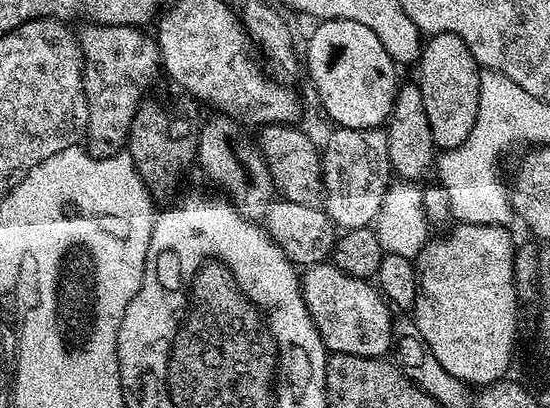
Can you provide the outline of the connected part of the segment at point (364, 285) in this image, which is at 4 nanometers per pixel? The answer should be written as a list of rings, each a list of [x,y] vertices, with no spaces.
[[[332,262],[308,265],[300,277],[303,300],[330,353],[381,358],[392,349],[394,313],[368,279],[352,277]]]

